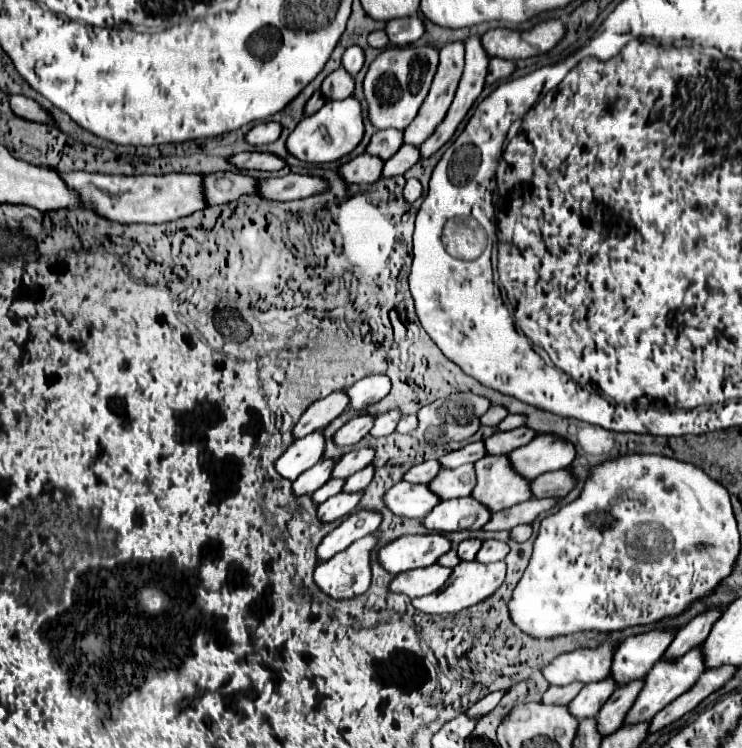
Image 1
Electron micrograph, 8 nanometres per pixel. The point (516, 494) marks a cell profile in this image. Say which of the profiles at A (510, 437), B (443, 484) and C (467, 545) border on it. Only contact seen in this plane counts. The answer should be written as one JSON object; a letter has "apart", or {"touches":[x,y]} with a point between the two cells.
{"A":{"touches":[498,454]},"B":{"touches":[476,479]},"C":"apart"}

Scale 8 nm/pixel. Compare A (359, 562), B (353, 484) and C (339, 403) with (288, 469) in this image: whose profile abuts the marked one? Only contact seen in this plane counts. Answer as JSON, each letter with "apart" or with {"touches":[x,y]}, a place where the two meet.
{"A":"apart","B":"apart","C":{"touches":[307,433]}}

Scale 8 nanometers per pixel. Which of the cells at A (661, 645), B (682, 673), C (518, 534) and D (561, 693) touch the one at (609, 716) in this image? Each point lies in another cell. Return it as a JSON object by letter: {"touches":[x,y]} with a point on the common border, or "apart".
{"A":{"touches":[631,680]},"B":{"touches":[634,700]},"C":"apart","D":"apart"}

